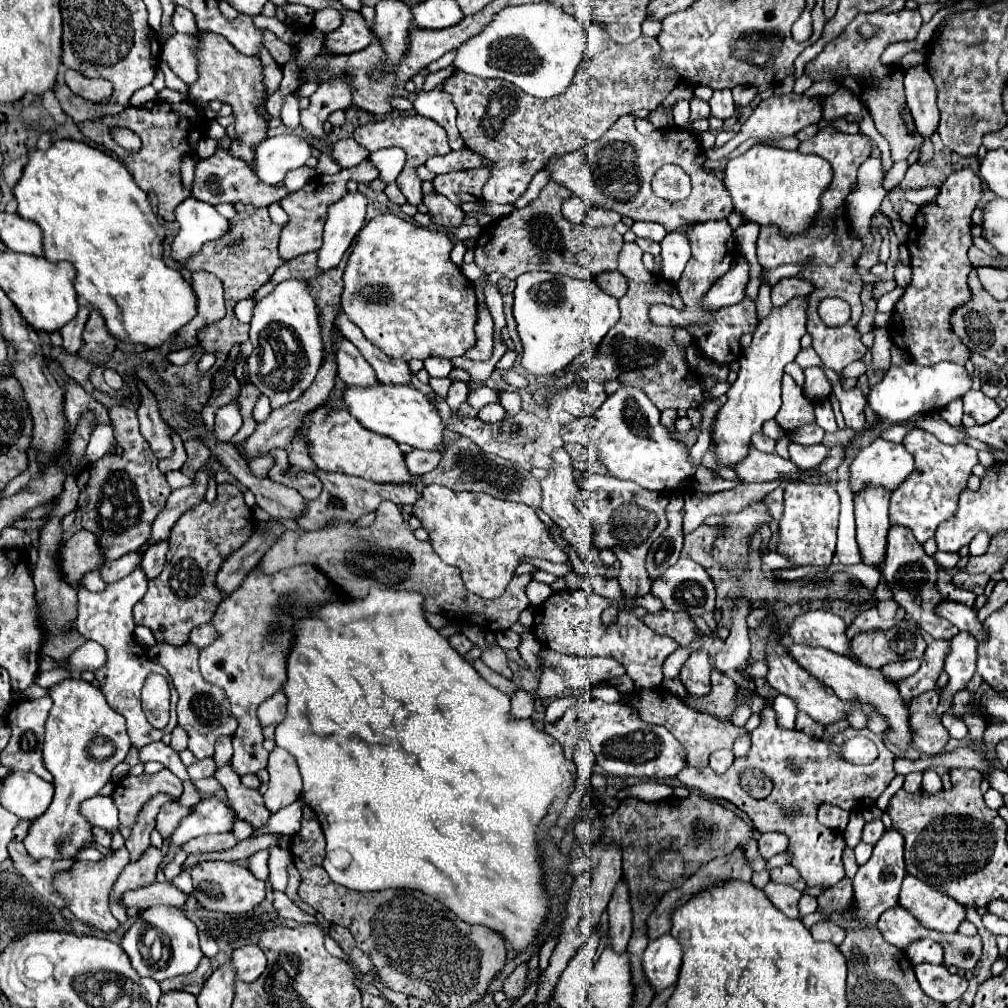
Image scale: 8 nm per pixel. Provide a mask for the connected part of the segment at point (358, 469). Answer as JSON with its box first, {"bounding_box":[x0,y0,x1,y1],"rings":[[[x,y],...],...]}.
{"bounding_box":[302,407,418,485],"rings":[[[320,407],[314,413],[304,415],[302,429],[306,431],[310,457],[324,471],[346,473],[368,481],[394,483],[394,485],[416,485],[418,481],[418,477],[408,473],[404,465],[404,453],[398,449],[398,443],[390,437],[368,431],[348,411]]]}

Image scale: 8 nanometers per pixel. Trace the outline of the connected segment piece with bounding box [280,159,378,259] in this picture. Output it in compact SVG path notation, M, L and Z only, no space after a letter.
M366 159L366 161L362 161L360 165L356 165L352 169L338 171L336 175L318 175L310 183L306 183L300 191L296 191L292 195L286 195L280 201L280 205L288 213L290 221L282 227L282 235L280 235L280 257L282 259L290 259L290 255L302 255L306 251L320 249L320 245L322 245L322 229L324 229L328 205L336 203L340 197L344 197L344 193L348 193L348 189L346 189L348 181L370 183L376 177L378 177L378 169L372 165L372 161Z

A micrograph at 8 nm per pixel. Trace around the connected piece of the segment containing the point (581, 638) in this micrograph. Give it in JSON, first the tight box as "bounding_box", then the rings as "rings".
{"bounding_box":[534,590,678,689],"rings":[[[562,590],[552,593],[534,611],[534,635],[548,649],[561,654],[578,657],[614,657],[618,659],[628,677],[634,681],[636,689],[658,689],[662,683],[662,663],[678,649],[676,641],[652,633],[638,617],[630,613],[635,604],[619,607],[616,625],[606,628],[601,622],[602,611],[610,605],[604,597],[594,591]]]}

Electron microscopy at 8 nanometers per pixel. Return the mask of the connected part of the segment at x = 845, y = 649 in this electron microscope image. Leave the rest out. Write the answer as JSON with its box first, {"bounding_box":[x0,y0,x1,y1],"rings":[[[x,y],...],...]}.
{"bounding_box":[786,609,856,659],"rings":[[[820,609],[820,611],[808,611],[796,617],[792,629],[786,631],[786,635],[792,637],[794,643],[824,647],[838,655],[856,659],[850,651],[850,639],[846,637],[846,629],[848,625],[844,623],[842,617]]]}

